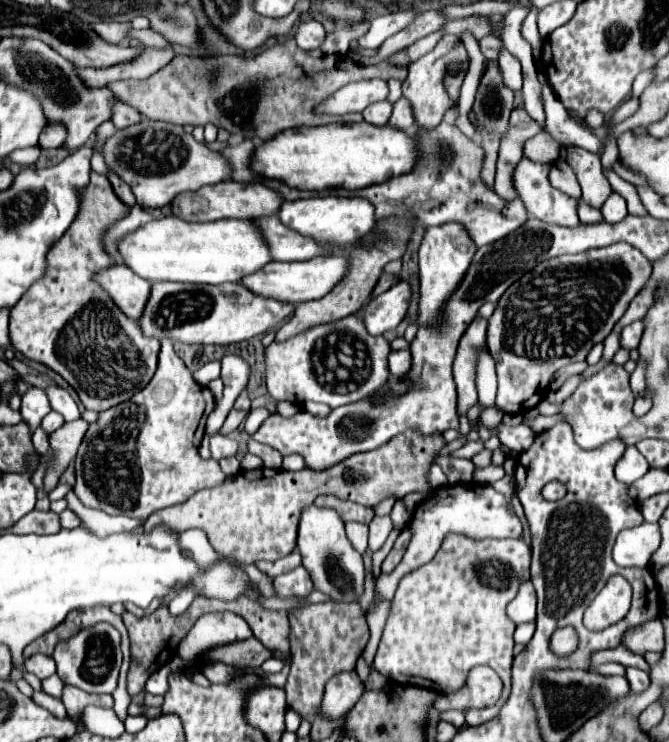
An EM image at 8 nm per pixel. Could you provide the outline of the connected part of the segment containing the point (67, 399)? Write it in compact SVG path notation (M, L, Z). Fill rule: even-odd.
M50 386L46 390L48 390L48 400L50 400L52 410L60 412L66 422L72 422L72 420L78 420L80 418L80 412L78 412L78 406L76 406L74 398L64 388Z

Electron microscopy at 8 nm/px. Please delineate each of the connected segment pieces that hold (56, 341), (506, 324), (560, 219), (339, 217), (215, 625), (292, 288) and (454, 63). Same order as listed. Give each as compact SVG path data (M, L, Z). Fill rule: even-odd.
M92 172L88 192L84 192L84 204L80 216L72 222L72 228L48 250L44 276L38 278L18 300L10 312L10 342L26 358L36 360L58 372L80 396L86 410L104 412L124 400L130 400L156 372L156 360L160 352L160 340L144 336L140 324L128 318L110 298L110 294L94 280L94 276L114 266L112 256L104 248L106 230L128 216L130 208L114 194L106 176Z
M618 242L606 248L540 262L534 270L526 272L518 282L514 282L502 294L494 314L488 318L488 350L496 362L498 374L496 406L506 414L528 412L538 406L548 392L554 372L566 364L586 360L592 346L604 342L650 274L652 262L630 244Z
M522 158L514 172L514 186L518 196L524 200L528 214L534 218L568 228L580 226L576 198L550 186L546 164L536 164L528 158Z
M326 196L326 198L308 198L308 200L294 200L284 202L280 208L280 220L296 230L304 232L304 236L316 236L316 240L332 246L354 244L360 236L366 236L376 226L374 204L364 198L340 198L340 196Z
M232 612L202 614L188 632L188 636L180 642L178 656L182 660L196 660L218 646L248 640L250 636L252 630L246 620Z
M320 256L316 260L306 260L306 262L272 262L268 264L268 268L256 272L256 276L248 276L248 280L242 280L242 284L246 288L260 292L262 296L300 304L330 294L332 288L348 274L348 270L350 270L350 260L346 256Z
M442 36L442 40L436 44L436 48L430 54L422 56L420 60L416 60L408 66L408 78L402 84L402 92L412 102L412 108L416 112L416 122L422 128L428 128L428 130L436 128L440 124L444 112L448 108L452 108L452 104L454 104L454 100L450 98L450 94L446 92L446 86L444 86L446 74L450 70L468 72L468 68L470 68L470 56L466 52L466 46L456 36Z

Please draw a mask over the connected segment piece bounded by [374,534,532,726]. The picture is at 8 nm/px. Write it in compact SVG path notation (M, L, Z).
M448 534L438 550L438 554L424 564L420 570L406 574L390 604L390 614L382 632L382 640L374 658L374 668L394 684L412 684L432 692L456 692L464 686L464 680L474 666L490 666L496 670L500 680L504 680L504 690L498 702L486 710L468 710L466 724L478 726L492 720L510 692L510 666L512 666L512 648L514 648L514 628L506 616L506 604L518 594L522 582L530 580L530 546L522 538L508 540L474 540L462 534Z

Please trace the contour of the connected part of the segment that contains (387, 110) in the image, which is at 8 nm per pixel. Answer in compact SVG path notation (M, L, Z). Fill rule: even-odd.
M384 100L384 102L376 102L372 106L368 106L362 116L368 124L374 124L374 126L380 126L380 124L388 124L390 120L390 114L392 114L392 102Z

